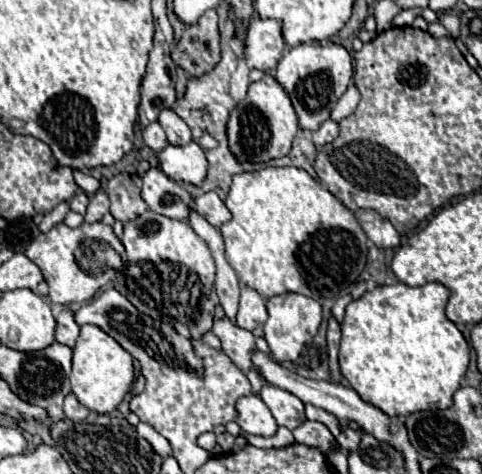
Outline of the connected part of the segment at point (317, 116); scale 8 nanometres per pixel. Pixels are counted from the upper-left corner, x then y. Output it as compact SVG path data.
M299 44L283 54L275 68L275 80L287 92L301 130L317 130L325 120L331 118L335 104L339 102L341 94L347 90L353 78L353 62L349 52L339 44L327 46L313 46L313 44Z

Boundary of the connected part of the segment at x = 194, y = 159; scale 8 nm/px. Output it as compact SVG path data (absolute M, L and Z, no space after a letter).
M195 142L187 146L167 146L159 152L159 166L171 180L191 182L195 186L201 186L207 176L207 158Z

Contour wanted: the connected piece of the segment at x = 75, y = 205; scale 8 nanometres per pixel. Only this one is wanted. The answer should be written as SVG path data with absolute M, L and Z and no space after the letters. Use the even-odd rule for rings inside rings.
M77 192L73 198L71 198L71 202L69 202L69 206L71 206L71 210L73 212L79 212L79 214L85 214L85 208L87 208L87 202L89 202L89 198L87 198L87 194L85 192Z

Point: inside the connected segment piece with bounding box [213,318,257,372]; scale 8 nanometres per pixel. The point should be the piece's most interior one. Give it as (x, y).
(239, 345)

